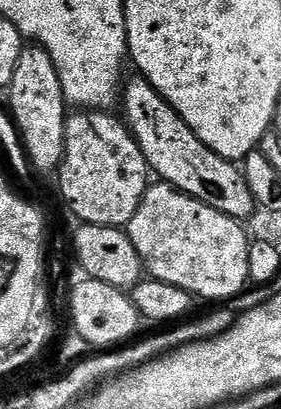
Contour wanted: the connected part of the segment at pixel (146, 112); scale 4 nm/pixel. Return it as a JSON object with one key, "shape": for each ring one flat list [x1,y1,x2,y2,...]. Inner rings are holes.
{"shape":[[135,75,121,89,122,116,129,126,132,137,145,155,148,170,155,173,160,182,179,189,182,193,197,198,201,203,236,219,250,218,257,206,249,183,243,178,240,166,217,155,173,111,171,104,141,75],[128,84,128,85,127,85],[127,116,127,117,126,117]]}

